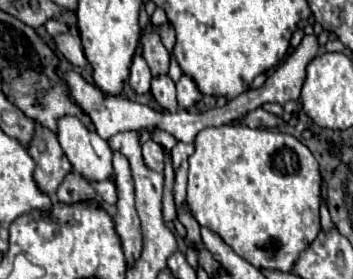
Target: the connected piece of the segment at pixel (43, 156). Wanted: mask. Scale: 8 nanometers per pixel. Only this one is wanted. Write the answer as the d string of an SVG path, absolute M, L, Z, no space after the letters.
M36 125L34 137L28 145L28 153L36 161L34 169L34 181L42 193L48 193L50 197L56 195L56 187L64 179L64 175L72 169L72 165L66 159L64 165L64 151L56 139L54 131L48 131L46 127Z

